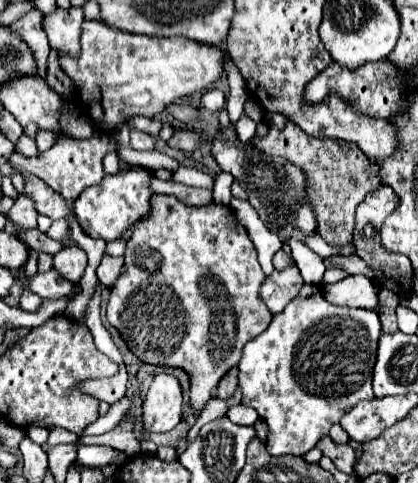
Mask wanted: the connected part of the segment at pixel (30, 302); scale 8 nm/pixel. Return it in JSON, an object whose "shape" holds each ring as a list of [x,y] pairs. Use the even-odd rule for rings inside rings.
{"shape":[[[23,290],[23,296],[21,296],[21,308],[25,308],[25,310],[39,310],[41,308],[41,304],[43,304],[43,298],[39,298],[39,296],[35,296],[33,292],[27,292],[27,290]]]}

